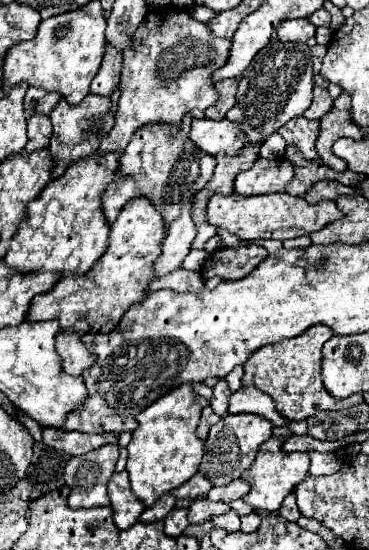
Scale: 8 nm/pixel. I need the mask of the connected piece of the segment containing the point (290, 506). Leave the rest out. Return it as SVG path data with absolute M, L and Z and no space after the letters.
M288 494L288 498L284 498L284 502L282 502L282 506L280 506L278 512L280 512L280 516L284 516L290 522L296 522L300 518L300 510L296 506L294 494Z

